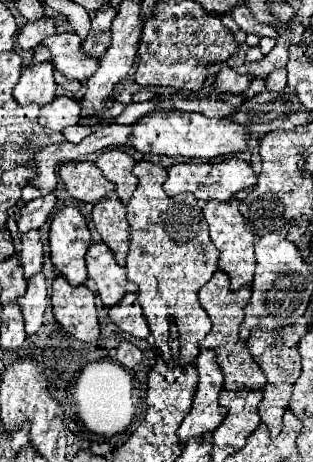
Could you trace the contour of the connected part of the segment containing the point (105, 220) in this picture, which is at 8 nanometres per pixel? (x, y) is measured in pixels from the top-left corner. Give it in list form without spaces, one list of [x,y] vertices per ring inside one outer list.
[[[106,196],[94,204],[92,220],[96,224],[102,242],[112,250],[116,262],[124,266],[130,238],[130,224],[126,220],[126,208],[118,196]]]

